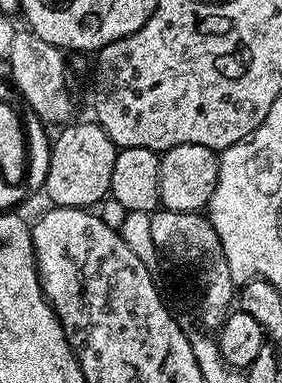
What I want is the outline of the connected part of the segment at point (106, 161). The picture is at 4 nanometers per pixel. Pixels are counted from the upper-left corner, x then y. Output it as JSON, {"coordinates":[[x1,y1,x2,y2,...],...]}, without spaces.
{"coordinates":[[92,120,69,123,60,130,49,153,49,166,45,169,45,193,54,206,72,209,97,207,101,200,109,197,111,171,115,167,117,145,103,131,103,127]]}

